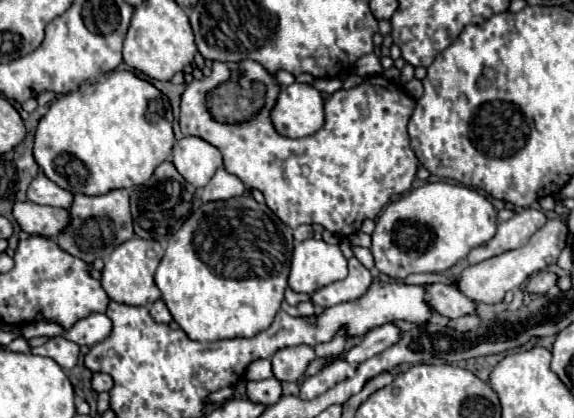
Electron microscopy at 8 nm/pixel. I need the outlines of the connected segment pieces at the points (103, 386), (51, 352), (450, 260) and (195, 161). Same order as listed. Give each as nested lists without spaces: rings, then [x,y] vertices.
[[[95,373],[93,379],[91,379],[91,387],[93,387],[97,393],[109,391],[109,389],[113,387],[113,379],[111,379],[109,375],[105,375],[105,373]]]
[[[53,337],[51,341],[47,341],[45,345],[33,347],[31,349],[33,355],[43,355],[43,357],[51,357],[53,361],[59,363],[61,369],[73,369],[77,359],[79,359],[79,345],[71,343],[63,337]]]
[[[425,183],[401,199],[389,203],[377,217],[373,231],[375,267],[391,279],[407,279],[413,273],[441,273],[465,259],[467,253],[487,243],[497,229],[497,211],[477,191],[451,183]]]
[[[183,137],[177,141],[173,145],[171,161],[193,187],[205,187],[223,165],[221,153],[199,137]]]

